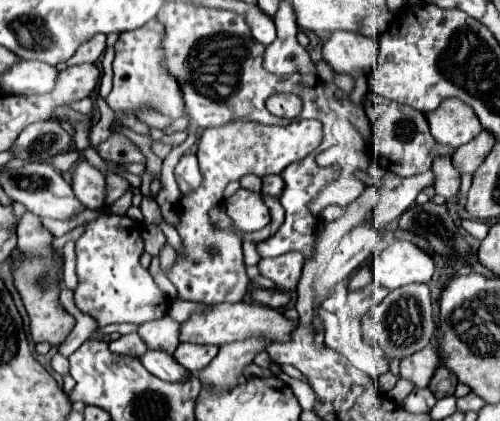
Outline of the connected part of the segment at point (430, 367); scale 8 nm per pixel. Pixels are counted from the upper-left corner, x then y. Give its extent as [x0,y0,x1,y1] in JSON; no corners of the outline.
[401,346,439,388]

